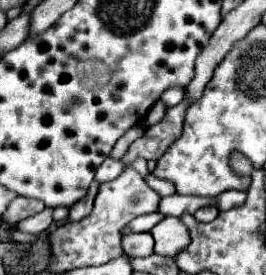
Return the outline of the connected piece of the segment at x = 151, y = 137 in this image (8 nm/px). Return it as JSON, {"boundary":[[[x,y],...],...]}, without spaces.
{"boundary":[[[186,99],[180,105],[170,107],[166,117],[160,123],[150,125],[146,129],[146,133],[130,145],[130,149],[122,157],[122,163],[130,165],[138,157],[142,157],[142,159],[160,159],[166,153],[166,149],[182,135],[186,109],[188,109]]]}

